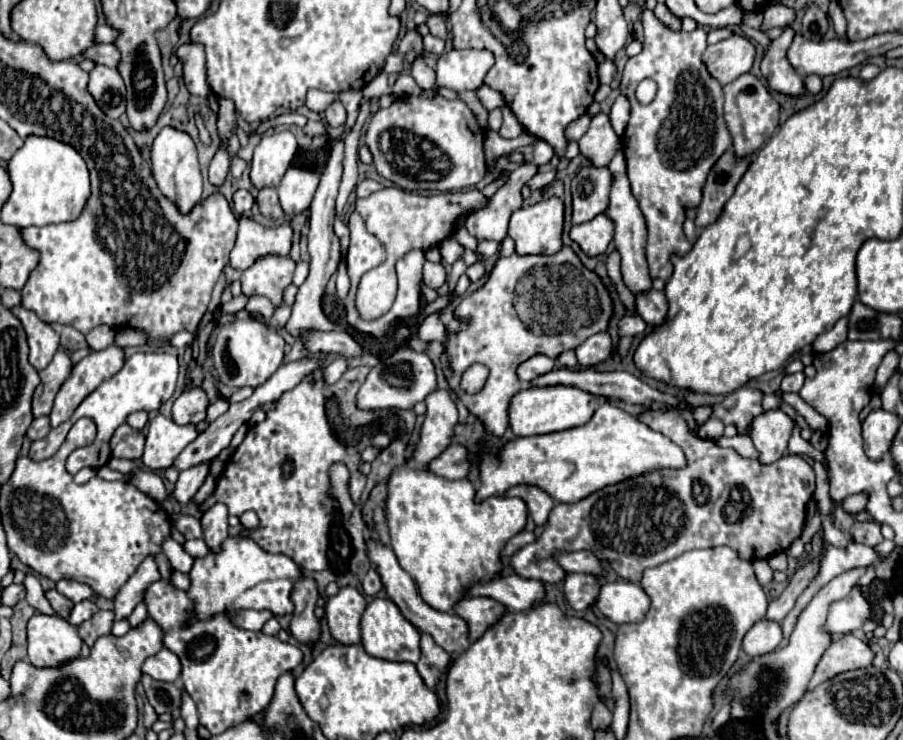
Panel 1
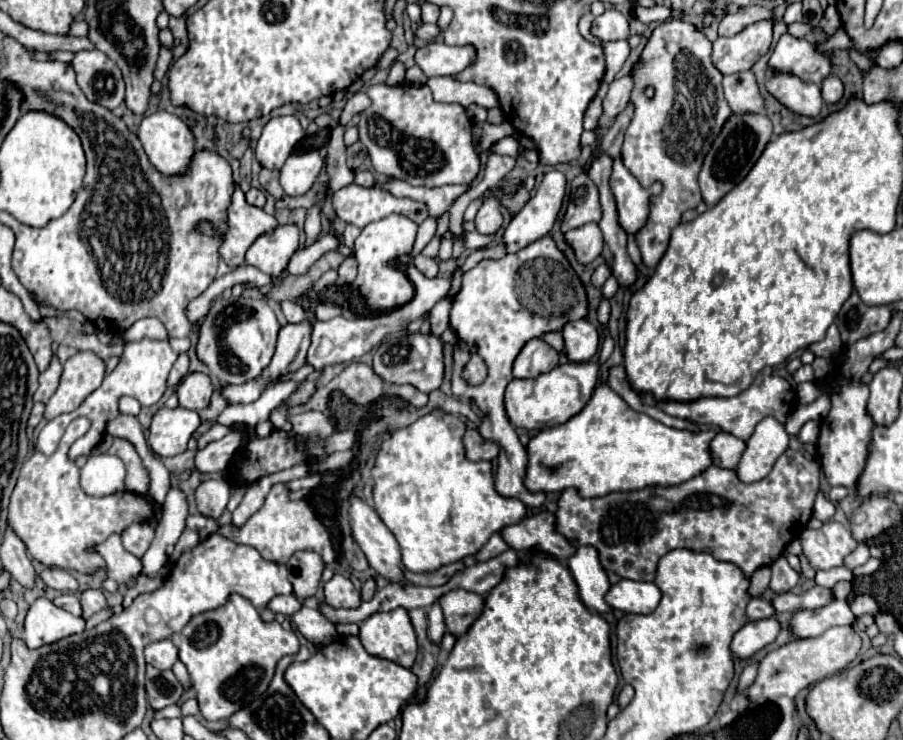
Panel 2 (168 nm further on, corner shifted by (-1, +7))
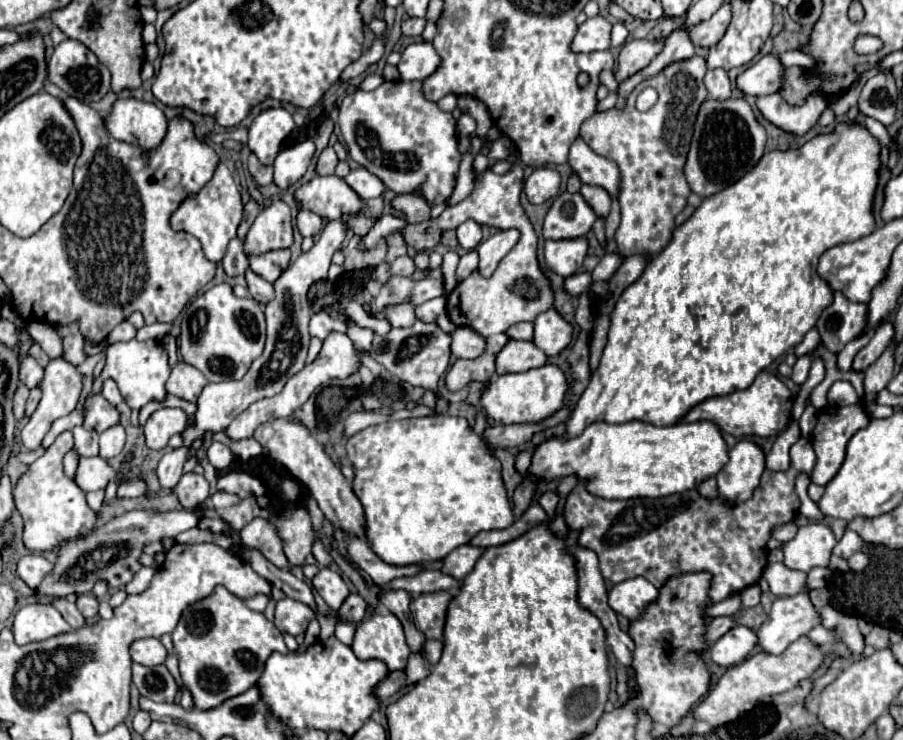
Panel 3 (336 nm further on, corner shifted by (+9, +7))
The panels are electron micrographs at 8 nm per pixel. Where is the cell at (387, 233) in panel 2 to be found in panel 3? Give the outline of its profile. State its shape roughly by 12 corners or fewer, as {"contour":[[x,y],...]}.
{"contour":[[384,215],[362,237],[362,247],[384,241],[386,235],[402,231],[402,217]]}

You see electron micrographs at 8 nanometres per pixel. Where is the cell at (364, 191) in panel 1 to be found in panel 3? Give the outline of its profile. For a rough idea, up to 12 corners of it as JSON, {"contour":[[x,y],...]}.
{"contour":[[358,167],[344,179],[360,199],[380,197],[384,183]]}

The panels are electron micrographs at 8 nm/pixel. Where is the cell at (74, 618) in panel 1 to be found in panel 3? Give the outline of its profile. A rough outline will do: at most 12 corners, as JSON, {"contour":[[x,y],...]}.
{"contour":[[94,593],[80,595],[76,605],[86,619],[98,613]]}

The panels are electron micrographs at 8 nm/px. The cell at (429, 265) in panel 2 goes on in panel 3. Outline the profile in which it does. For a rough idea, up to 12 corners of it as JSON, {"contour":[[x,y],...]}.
{"contour":[[396,257],[390,265],[392,275],[410,277],[414,259]]}

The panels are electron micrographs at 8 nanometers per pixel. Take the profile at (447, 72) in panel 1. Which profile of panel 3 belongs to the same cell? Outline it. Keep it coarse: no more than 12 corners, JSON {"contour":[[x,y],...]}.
{"contour":[[426,41],[404,49],[398,63],[402,81],[424,81],[440,65]]}

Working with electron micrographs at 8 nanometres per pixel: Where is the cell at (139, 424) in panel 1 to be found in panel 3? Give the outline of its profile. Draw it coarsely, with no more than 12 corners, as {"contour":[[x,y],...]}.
{"contour":[[112,379],[104,381],[102,395],[112,405],[122,401],[118,391]]}

